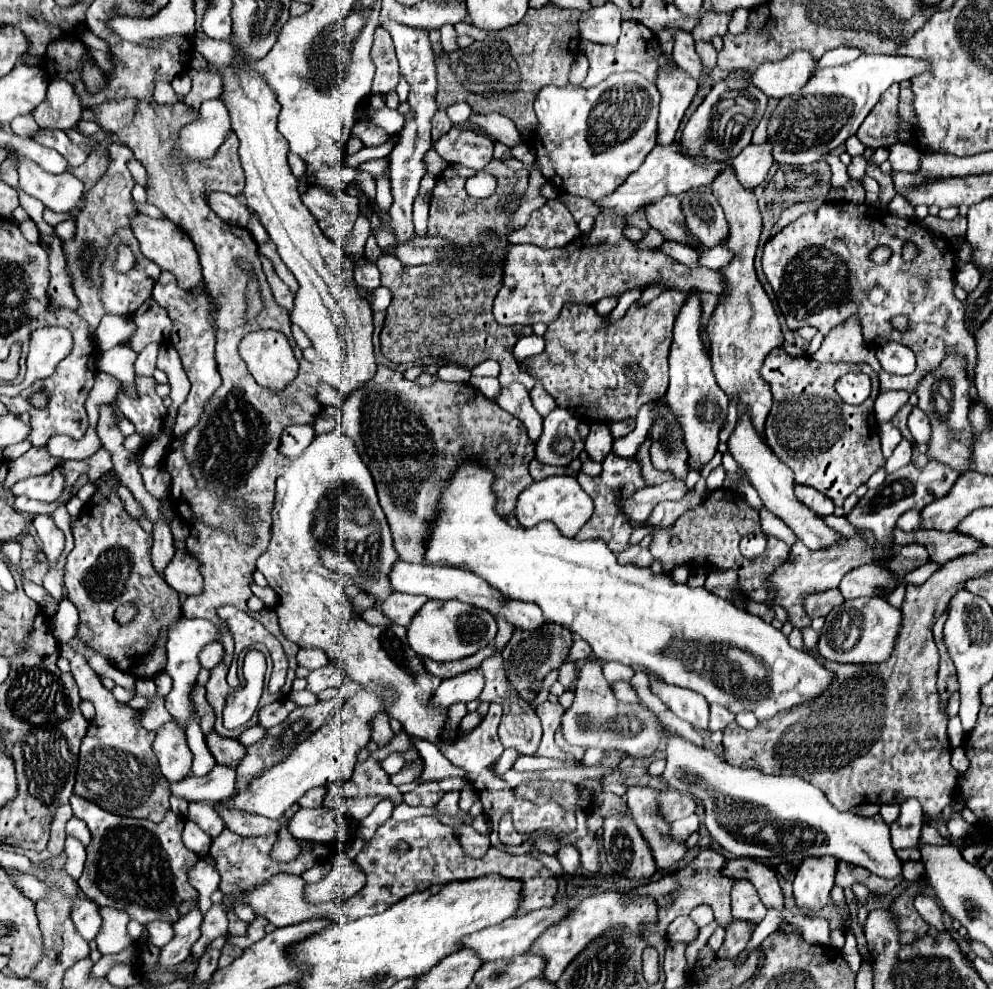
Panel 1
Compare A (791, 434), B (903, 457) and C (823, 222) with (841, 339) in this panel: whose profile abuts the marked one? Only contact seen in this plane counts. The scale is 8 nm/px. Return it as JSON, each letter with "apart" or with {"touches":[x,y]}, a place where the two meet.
{"A":{"touches":[835,361]},"B":"apart","C":{"touches":[861,333]}}

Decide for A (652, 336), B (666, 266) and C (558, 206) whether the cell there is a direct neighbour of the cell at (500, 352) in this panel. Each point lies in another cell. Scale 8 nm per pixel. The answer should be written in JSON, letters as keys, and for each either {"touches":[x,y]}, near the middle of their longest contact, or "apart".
{"A":{"touches":[526,372]},"B":{"touches":[499,290]},"C":{"touches":[508,238]}}

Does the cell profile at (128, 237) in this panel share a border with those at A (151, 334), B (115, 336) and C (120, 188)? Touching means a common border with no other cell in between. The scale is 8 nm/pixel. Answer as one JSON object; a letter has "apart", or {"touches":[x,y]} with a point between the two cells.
{"A":{"touches":[140,305]},"B":{"touches":[118,315]},"C":{"touches":[100,267]}}

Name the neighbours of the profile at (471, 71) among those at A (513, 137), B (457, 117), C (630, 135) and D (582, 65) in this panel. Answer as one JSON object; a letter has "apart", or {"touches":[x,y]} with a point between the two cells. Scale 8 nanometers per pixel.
{"A":{"touches":[506,116]},"B":{"touches":[462,101]},"C":{"touches":[534,109]},"D":{"touches":[571,66]}}

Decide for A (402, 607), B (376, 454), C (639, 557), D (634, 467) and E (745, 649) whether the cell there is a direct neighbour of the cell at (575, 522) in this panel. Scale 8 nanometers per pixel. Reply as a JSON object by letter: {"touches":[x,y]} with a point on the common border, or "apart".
{"A":"apart","B":{"touches":[518,496]},"C":"apart","D":{"touches":[591,499]},"E":{"touches":[554,524]}}

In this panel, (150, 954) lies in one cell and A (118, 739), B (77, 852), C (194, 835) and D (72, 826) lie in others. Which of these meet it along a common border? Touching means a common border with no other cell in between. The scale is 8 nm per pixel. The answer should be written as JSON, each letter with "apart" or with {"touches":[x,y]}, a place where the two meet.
{"A":{"touches":[117,814]},"B":{"touches":[84,863]},"C":{"touches":[183,842]},"D":{"touches":[86,827]}}

